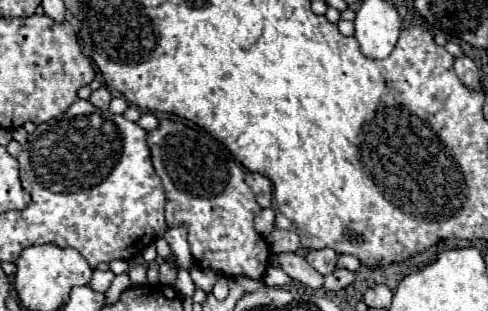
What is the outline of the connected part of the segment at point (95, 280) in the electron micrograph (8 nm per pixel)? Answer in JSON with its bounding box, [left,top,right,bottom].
[90,270,114,294]

